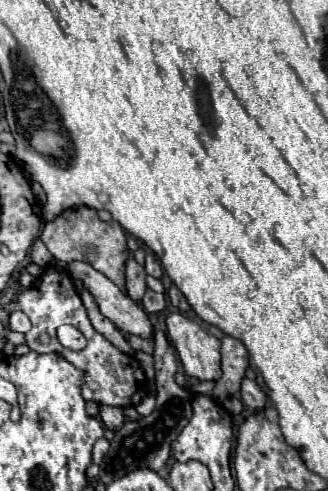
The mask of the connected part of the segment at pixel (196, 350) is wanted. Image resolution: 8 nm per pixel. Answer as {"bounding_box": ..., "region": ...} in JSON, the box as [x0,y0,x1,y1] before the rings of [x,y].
{"bounding_box":[166,312,222,380],"region":[[[180,312],[166,318],[166,328],[188,376],[198,380],[218,380],[222,376],[218,338],[202,330],[198,322]]]}

